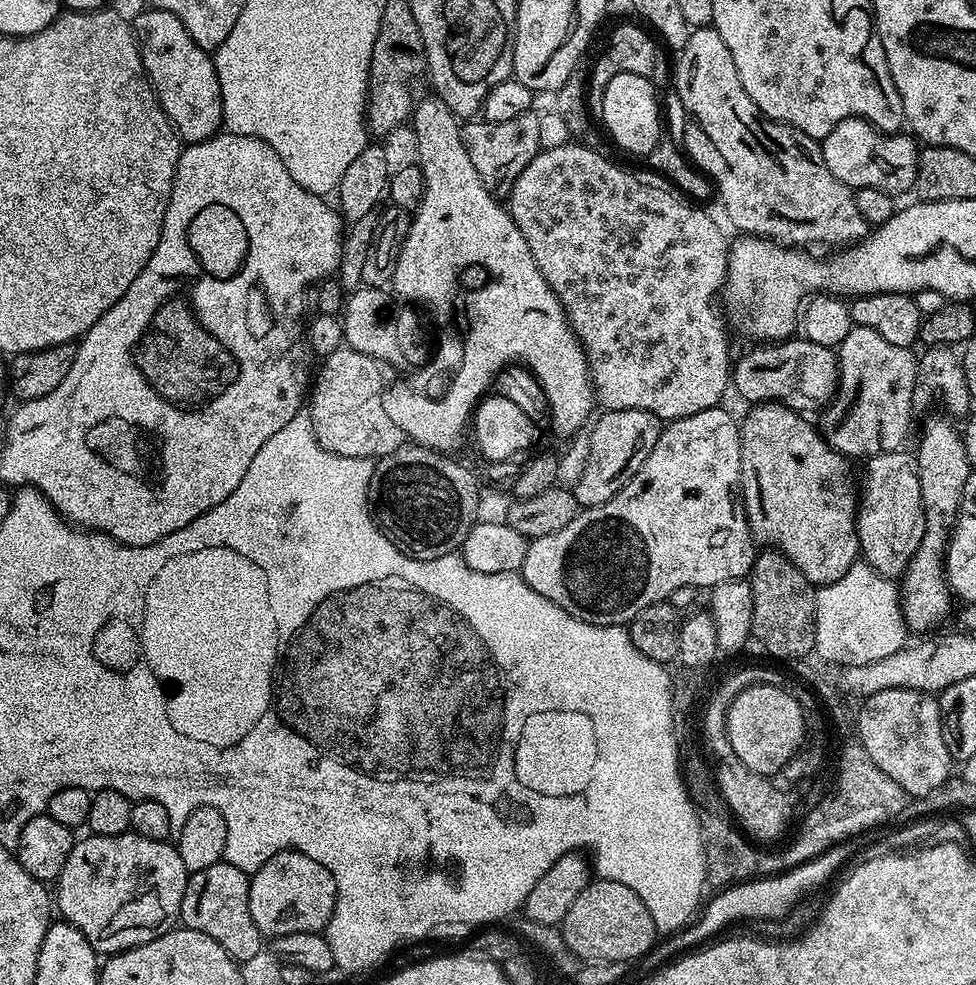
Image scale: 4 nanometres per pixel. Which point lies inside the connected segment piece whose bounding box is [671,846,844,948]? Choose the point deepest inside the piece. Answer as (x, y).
(775, 898)

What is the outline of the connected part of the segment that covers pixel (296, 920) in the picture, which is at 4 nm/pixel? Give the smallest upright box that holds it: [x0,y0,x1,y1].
[248,851,336,938]

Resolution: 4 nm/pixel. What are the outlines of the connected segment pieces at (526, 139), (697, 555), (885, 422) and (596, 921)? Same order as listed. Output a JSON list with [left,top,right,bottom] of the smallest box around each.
[[463,110,541,190],[519,406,757,626],[818,326,918,458],[559,878,658,962]]

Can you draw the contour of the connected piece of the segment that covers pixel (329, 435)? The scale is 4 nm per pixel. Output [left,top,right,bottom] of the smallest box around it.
[308,346,404,459]

